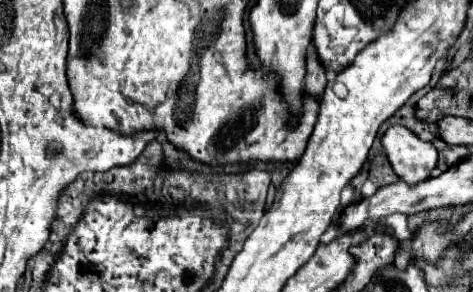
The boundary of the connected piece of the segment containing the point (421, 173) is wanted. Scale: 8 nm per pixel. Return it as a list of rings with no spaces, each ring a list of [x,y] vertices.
[[[394,125],[384,133],[382,145],[394,173],[408,185],[418,185],[432,177],[438,159],[432,143],[418,139],[402,125]]]

